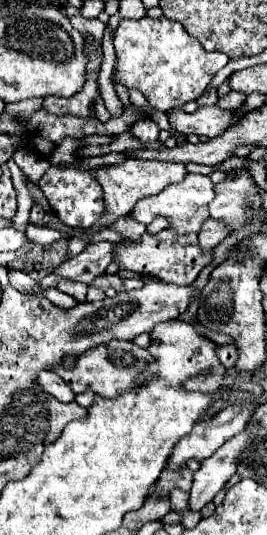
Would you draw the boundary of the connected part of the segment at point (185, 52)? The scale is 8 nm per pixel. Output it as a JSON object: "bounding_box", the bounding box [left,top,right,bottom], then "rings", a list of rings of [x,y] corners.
{"bounding_box":[112,17,228,113],"rings":[[[166,17],[160,19],[122,19],[114,31],[114,49],[116,49],[116,67],[112,83],[124,85],[128,91],[140,91],[148,105],[156,111],[168,113],[176,107],[182,107],[188,101],[196,101],[212,77],[228,63],[228,57],[220,51],[204,51],[200,41],[192,39],[180,23]]]}

